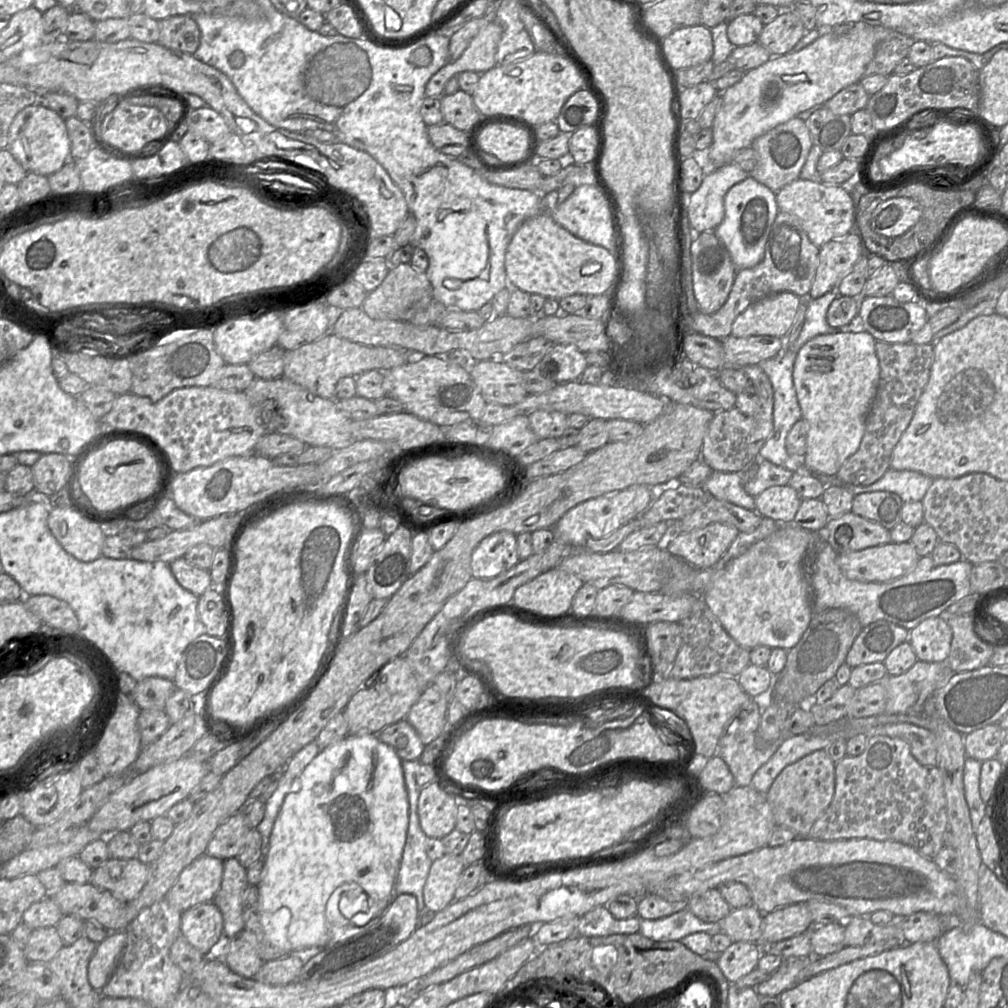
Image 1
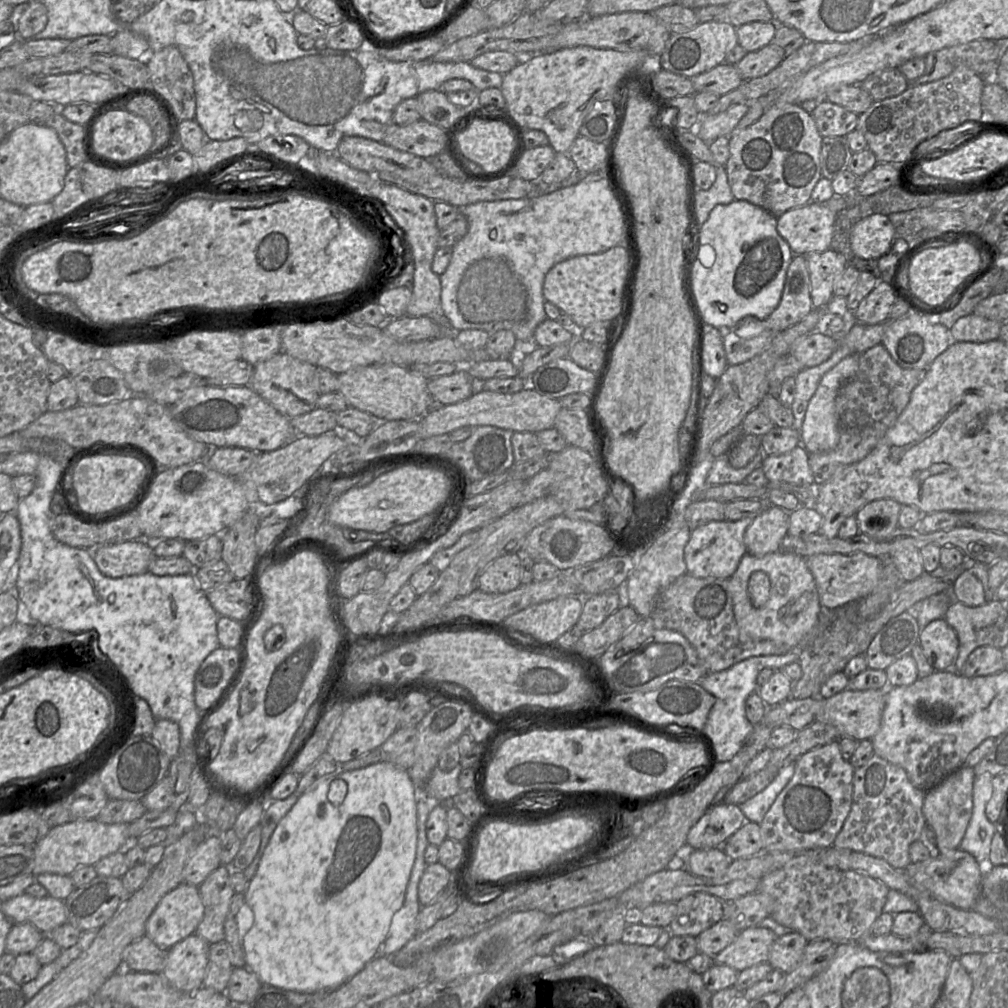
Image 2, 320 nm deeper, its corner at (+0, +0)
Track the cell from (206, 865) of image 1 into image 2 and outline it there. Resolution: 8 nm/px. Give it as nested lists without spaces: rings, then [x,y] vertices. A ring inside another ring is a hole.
[[[181,883],[159,902],[146,923],[146,936],[168,950],[194,934],[204,917],[199,887]]]

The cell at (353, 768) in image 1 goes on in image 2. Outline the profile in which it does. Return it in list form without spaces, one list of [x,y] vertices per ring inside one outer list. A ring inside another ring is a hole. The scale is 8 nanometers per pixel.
[[[383,760],[365,768],[336,771],[314,782],[297,800],[291,810],[280,820],[261,857],[254,877],[246,891],[245,902],[253,911],[253,925],[244,936],[246,967],[262,982],[279,988],[304,993],[331,991],[348,981],[374,957],[384,942],[391,919],[403,905],[417,847],[418,789],[408,770]]]

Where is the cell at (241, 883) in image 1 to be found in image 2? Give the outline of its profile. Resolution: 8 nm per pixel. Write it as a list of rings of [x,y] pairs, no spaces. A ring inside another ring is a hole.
[[[221,865],[199,886],[204,917],[195,933],[210,945],[225,941],[224,923],[235,895],[230,876],[231,868]]]

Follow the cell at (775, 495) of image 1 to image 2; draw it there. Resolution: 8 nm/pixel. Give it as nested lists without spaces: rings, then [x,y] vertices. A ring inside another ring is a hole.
[[[767,505],[766,509],[756,516],[744,534],[747,553],[762,557],[781,550],[783,538],[788,534],[789,512]]]

